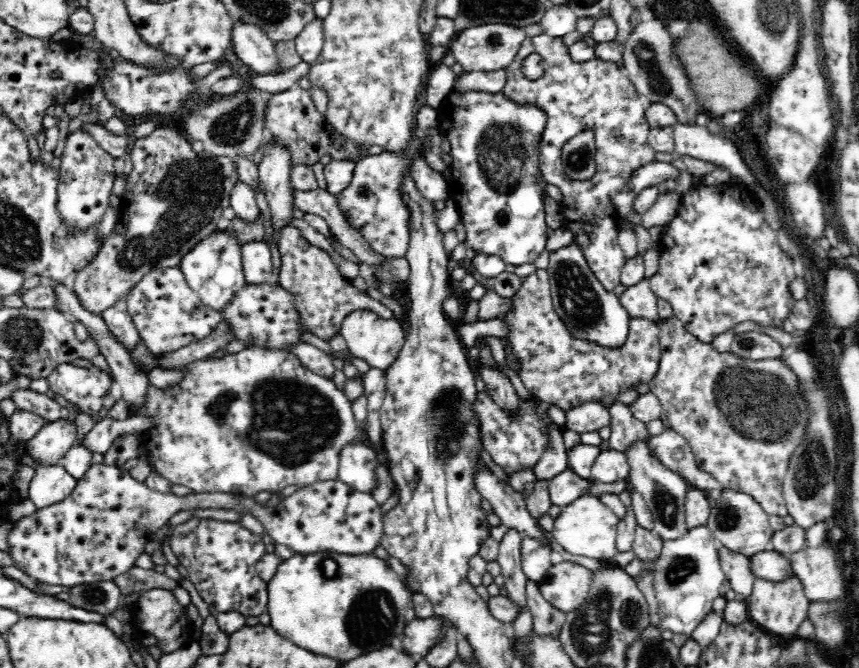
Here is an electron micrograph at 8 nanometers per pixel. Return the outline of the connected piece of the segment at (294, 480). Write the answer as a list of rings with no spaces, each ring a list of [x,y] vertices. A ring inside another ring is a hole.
[[[246,347],[236,354],[226,354],[225,358],[204,358],[184,364],[178,369],[187,368],[187,373],[178,384],[170,385],[165,389],[158,389],[151,383],[146,390],[146,404],[136,412],[136,415],[152,419],[149,430],[140,434],[140,442],[144,453],[152,459],[153,470],[160,476],[167,478],[173,485],[186,486],[194,493],[234,493],[246,497],[254,497],[261,491],[280,493],[287,486],[308,487],[312,484],[324,481],[336,481],[338,479],[338,460],[340,452],[346,444],[362,442],[367,444],[362,423],[354,419],[352,403],[350,399],[337,387],[330,378],[324,378],[304,366],[300,359],[285,350],[262,349],[258,347]]]

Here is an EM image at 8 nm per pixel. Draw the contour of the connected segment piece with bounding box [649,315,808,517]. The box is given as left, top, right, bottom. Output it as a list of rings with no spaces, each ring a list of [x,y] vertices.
[[[674,315],[670,318],[661,320],[658,323],[658,343],[661,348],[661,357],[658,360],[658,372],[654,374],[654,378],[649,382],[649,390],[654,393],[662,405],[663,411],[666,413],[666,420],[674,431],[681,434],[690,445],[691,451],[694,453],[698,468],[706,473],[714,476],[726,489],[736,492],[744,492],[753,496],[762,508],[770,516],[786,516],[789,514],[782,492],[782,482],[788,470],[788,464],[796,446],[802,442],[804,434],[806,434],[806,426],[808,426],[808,408],[806,408],[806,399],[802,396],[802,389],[798,388],[798,376],[792,372],[782,358],[769,358],[764,360],[748,360],[740,356],[734,355],[732,352],[717,352],[711,343],[704,343],[695,338],[692,333],[686,330],[683,322]]]

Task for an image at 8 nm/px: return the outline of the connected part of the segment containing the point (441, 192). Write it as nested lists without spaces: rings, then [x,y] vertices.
[[[421,153],[411,161],[410,169],[412,169],[410,173],[414,177],[416,187],[424,198],[432,202],[446,201],[450,198],[448,180],[443,177],[442,173],[430,168]]]

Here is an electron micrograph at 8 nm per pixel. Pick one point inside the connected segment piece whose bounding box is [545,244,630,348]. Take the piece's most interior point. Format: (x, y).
(591, 312)

